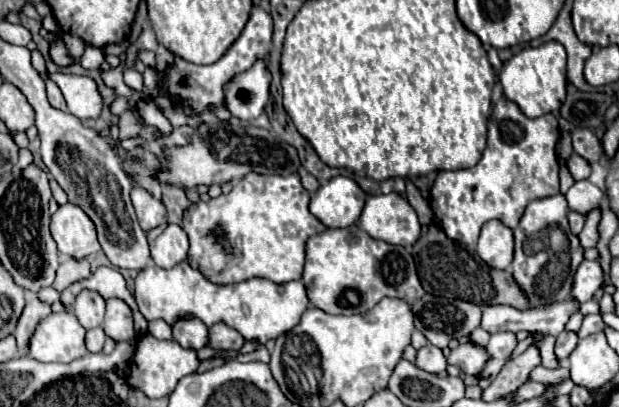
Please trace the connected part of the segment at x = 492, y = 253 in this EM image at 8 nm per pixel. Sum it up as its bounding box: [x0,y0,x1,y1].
[477,220,513,268]

